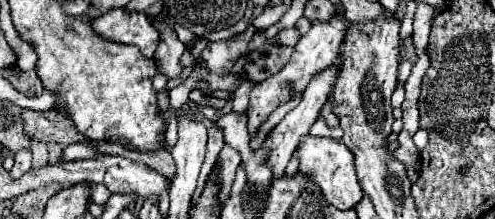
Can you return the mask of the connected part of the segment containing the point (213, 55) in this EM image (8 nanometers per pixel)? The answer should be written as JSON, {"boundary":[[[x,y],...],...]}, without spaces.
{"boundary":[[[250,25],[242,35],[234,37],[234,39],[228,39],[228,41],[214,41],[210,43],[204,51],[202,51],[202,59],[206,61],[208,69],[212,73],[218,73],[218,75],[228,75],[232,65],[236,63],[236,59],[240,55],[244,55],[246,51],[246,45],[248,41],[252,39],[252,35],[256,33],[256,29]]]}

